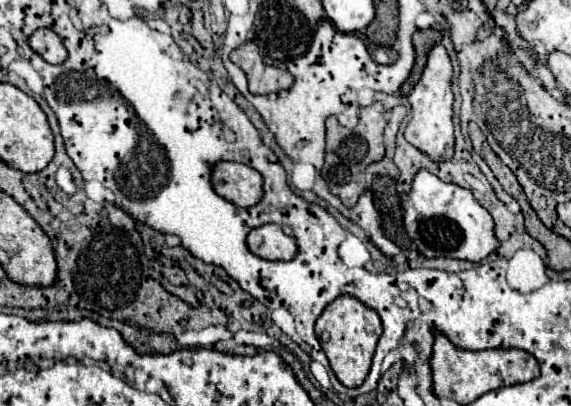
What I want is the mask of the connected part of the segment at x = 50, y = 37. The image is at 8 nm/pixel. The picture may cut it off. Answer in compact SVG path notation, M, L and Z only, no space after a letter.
M36 29L30 37L30 47L52 65L60 65L68 59L68 51L62 39L52 29Z

